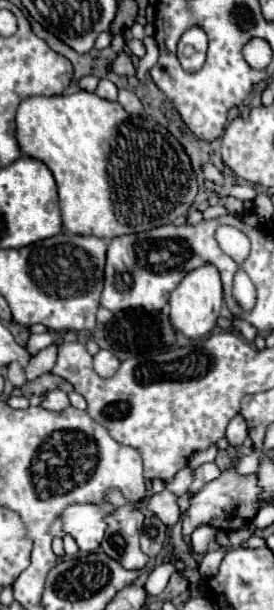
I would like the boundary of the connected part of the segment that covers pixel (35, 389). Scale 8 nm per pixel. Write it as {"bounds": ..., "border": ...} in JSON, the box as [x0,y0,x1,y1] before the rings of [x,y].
{"bounds":[20,373,66,397],"border":[[[44,373],[44,375],[40,375],[36,381],[24,383],[24,385],[20,387],[20,395],[30,397],[30,395],[42,395],[42,393],[46,393],[46,391],[50,391],[50,389],[64,389],[64,383],[66,383],[66,381],[64,381],[62,377],[52,375],[52,373]]]}

